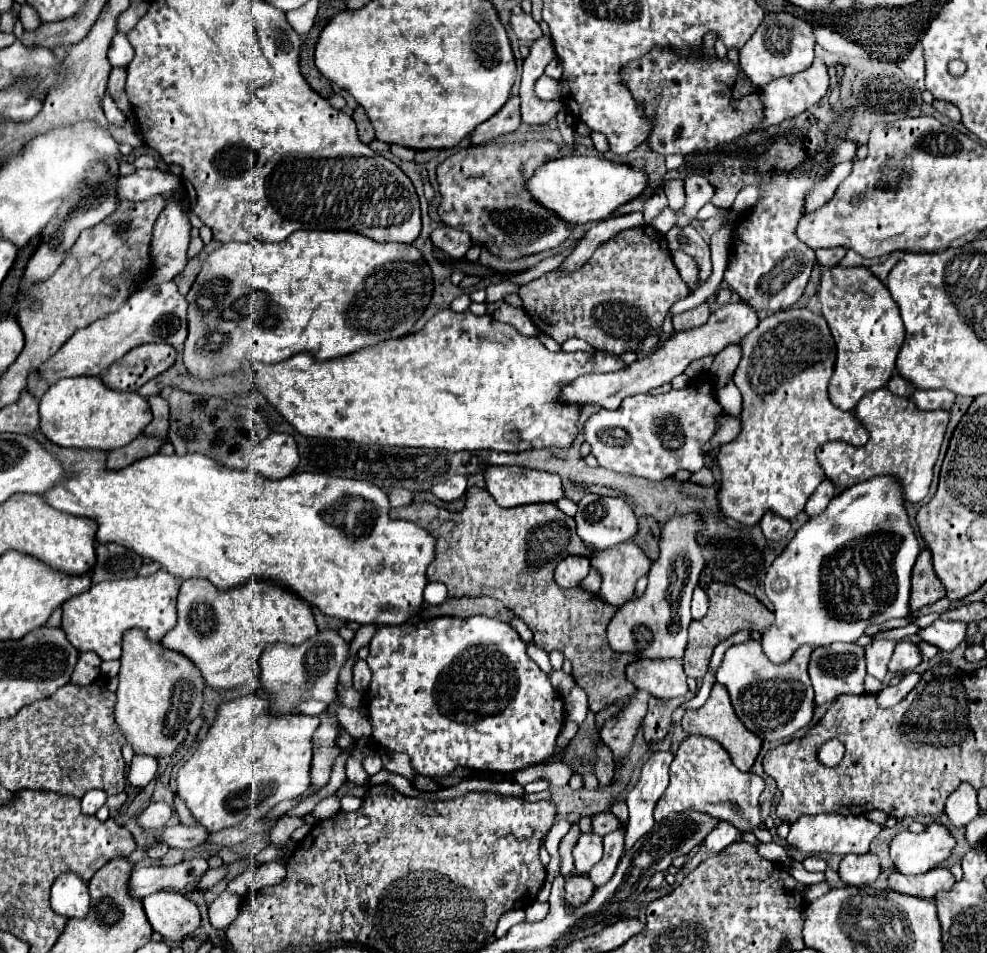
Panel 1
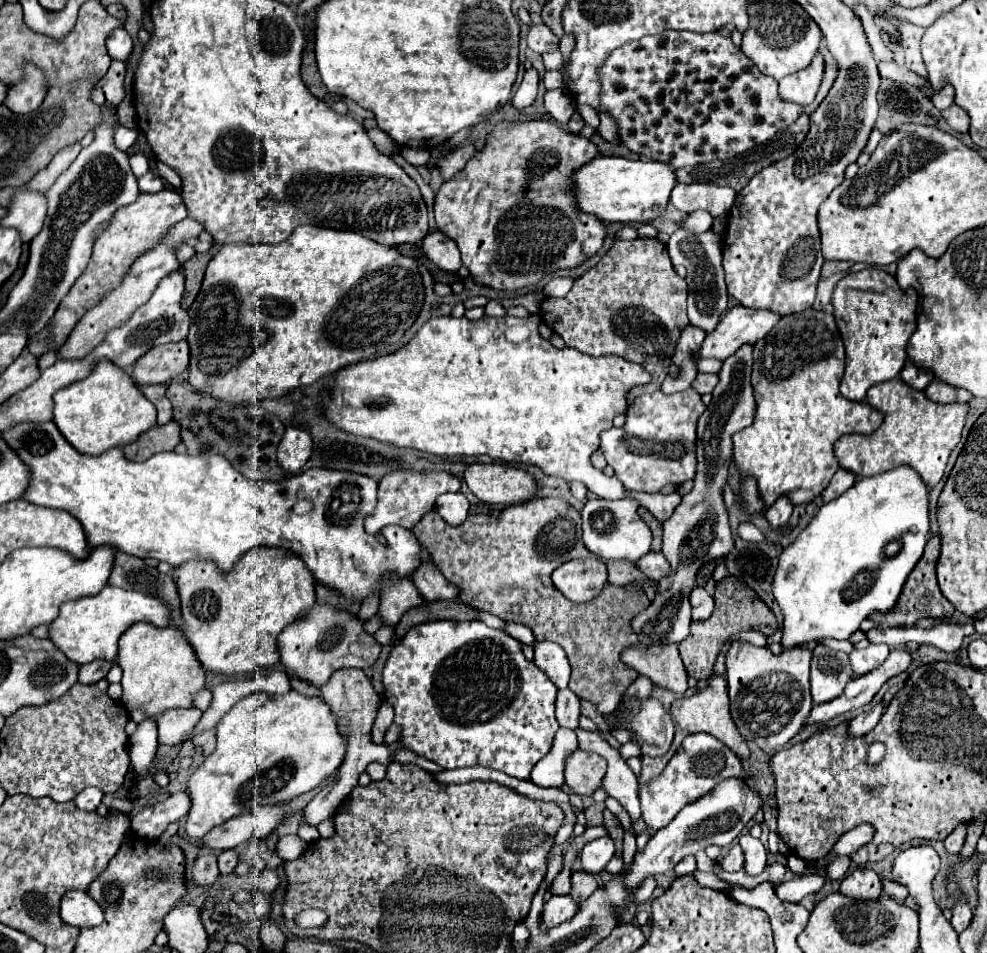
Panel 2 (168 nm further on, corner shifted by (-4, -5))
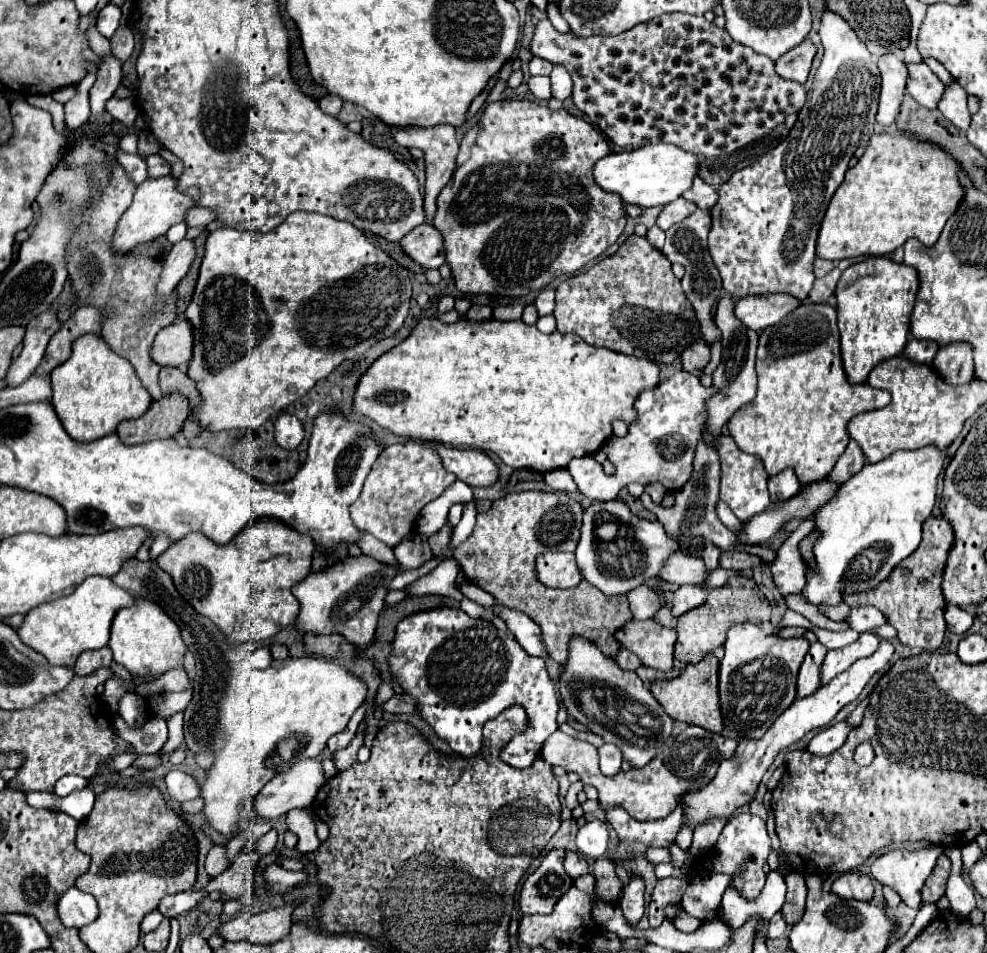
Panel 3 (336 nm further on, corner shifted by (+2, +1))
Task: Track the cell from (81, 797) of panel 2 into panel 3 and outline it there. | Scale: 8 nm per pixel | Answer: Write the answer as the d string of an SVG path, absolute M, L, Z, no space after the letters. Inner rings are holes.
M65 775L61 777L57 783L55 783L55 793L59 797L67 797L71 795L73 791L81 791L87 787L87 779L79 777L79 775Z

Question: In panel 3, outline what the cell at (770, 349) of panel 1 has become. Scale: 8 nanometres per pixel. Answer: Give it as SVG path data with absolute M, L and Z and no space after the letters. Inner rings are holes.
M801 303L779 323L761 331L757 347L757 379L757 397L729 419L729 435L741 451L761 457L769 477L775 477L783 469L791 467L803 485L827 477L835 467L839 455L849 443L847 423L851 417L871 409L883 409L891 401L891 395L883 389L847 383L841 367L837 313L829 303Z

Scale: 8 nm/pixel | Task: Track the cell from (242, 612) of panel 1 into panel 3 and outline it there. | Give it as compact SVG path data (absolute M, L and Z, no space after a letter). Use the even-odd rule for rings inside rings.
M257 519L227 545L215 545L201 533L173 543L157 565L173 577L181 597L225 635L227 645L265 641L285 629L297 615L299 603L291 587L309 575L315 543L275 519Z

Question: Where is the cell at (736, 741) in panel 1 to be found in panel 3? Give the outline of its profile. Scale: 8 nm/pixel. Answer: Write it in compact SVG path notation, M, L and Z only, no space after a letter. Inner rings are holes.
M711 653L703 657L695 665L687 665L683 673L671 681L655 681L651 685L653 697L661 703L661 707L671 715L673 721L689 723L689 725L699 725L707 731L721 733L723 731L723 717L721 717L721 707L719 707L719 661Z

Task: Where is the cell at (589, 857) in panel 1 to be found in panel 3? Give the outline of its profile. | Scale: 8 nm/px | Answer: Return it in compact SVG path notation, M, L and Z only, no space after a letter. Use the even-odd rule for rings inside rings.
M591 821L585 827L579 829L577 833L577 851L585 857L599 859L599 855L607 853L607 843L609 843L609 831L605 821Z

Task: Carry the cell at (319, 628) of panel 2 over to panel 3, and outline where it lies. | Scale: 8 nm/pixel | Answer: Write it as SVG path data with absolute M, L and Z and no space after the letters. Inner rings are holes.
M367 555L347 557L331 569L321 573L309 573L291 591L299 599L299 615L295 629L301 635L343 635L353 647L369 649L375 641L375 629L383 599L387 595L387 583L397 575L385 563L379 563Z

